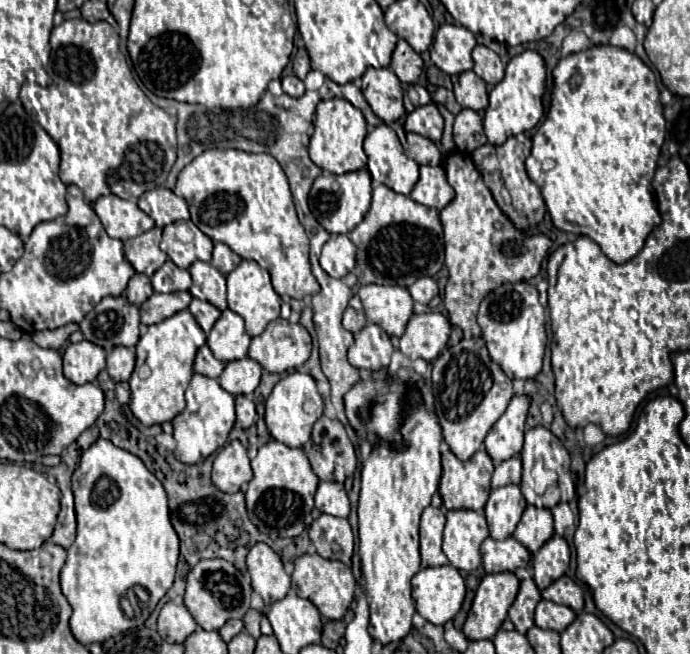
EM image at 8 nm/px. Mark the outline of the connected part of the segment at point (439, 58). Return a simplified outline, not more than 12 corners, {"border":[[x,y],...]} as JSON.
{"border":[[459,24],[435,32],[431,60],[449,76],[473,68],[475,36]]}

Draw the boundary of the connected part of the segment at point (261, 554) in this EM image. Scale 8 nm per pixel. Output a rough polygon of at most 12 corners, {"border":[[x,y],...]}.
{"border":[[263,542],[249,548],[253,590],[267,606],[291,590],[281,558]]}

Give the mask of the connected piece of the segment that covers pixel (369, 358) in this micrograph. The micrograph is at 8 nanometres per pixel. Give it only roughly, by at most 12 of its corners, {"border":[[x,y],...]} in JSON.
{"border":[[377,324],[355,334],[349,364],[359,370],[389,366],[389,334]]}

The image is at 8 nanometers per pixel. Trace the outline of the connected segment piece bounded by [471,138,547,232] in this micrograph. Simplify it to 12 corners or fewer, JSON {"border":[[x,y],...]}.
{"border":[[517,138],[471,154],[503,214],[527,232],[543,220]]}

